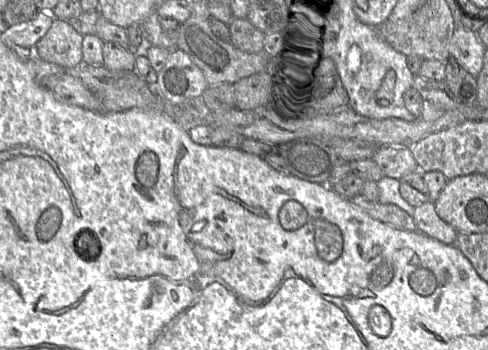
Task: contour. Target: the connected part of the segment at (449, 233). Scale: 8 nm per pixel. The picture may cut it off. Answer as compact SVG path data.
M432 201L415 207L412 218L416 223L417 230L426 236L444 244L456 243L458 232L437 215Z

